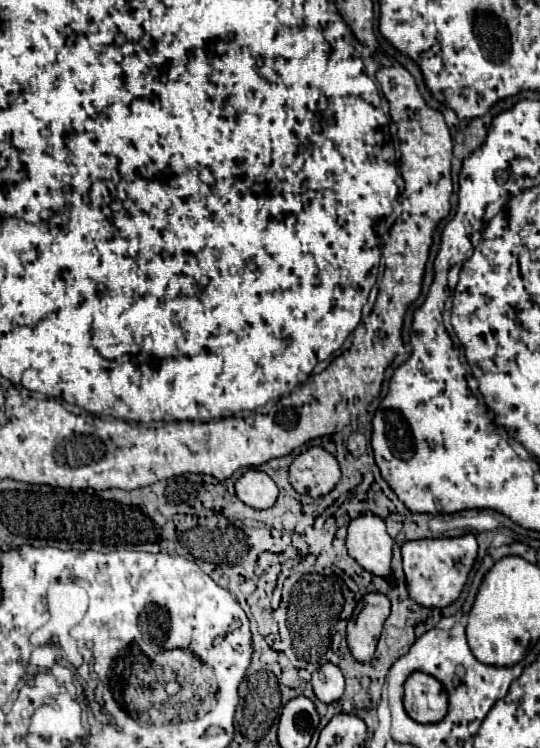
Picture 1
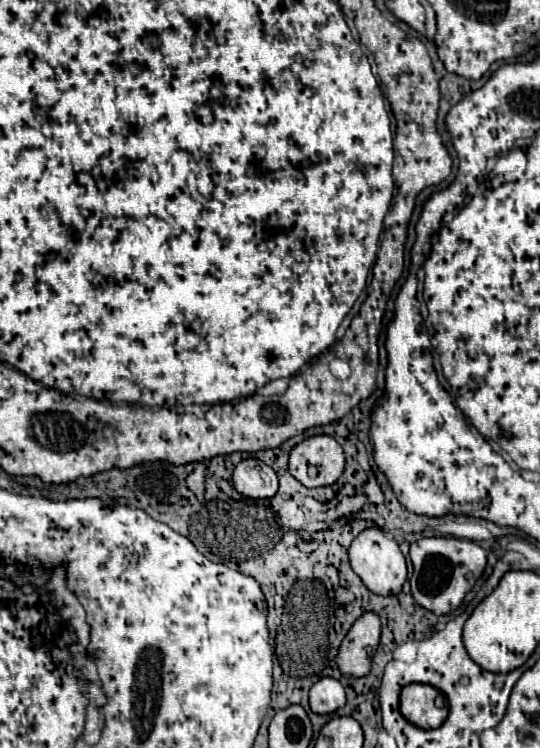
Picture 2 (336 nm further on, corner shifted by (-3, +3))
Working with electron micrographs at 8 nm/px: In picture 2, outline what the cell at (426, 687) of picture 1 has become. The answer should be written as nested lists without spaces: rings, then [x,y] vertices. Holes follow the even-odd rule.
[[[408,684],[400,694],[400,712],[402,716],[418,728],[438,728],[446,716],[448,706],[438,708],[434,704],[440,692],[430,684]]]

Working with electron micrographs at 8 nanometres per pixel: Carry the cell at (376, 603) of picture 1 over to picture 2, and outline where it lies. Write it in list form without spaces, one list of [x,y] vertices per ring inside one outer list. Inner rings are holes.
[[[374,612],[362,614],[346,638],[342,640],[342,646],[338,650],[336,662],[342,674],[360,678],[370,672],[372,656],[380,642],[380,618]]]

